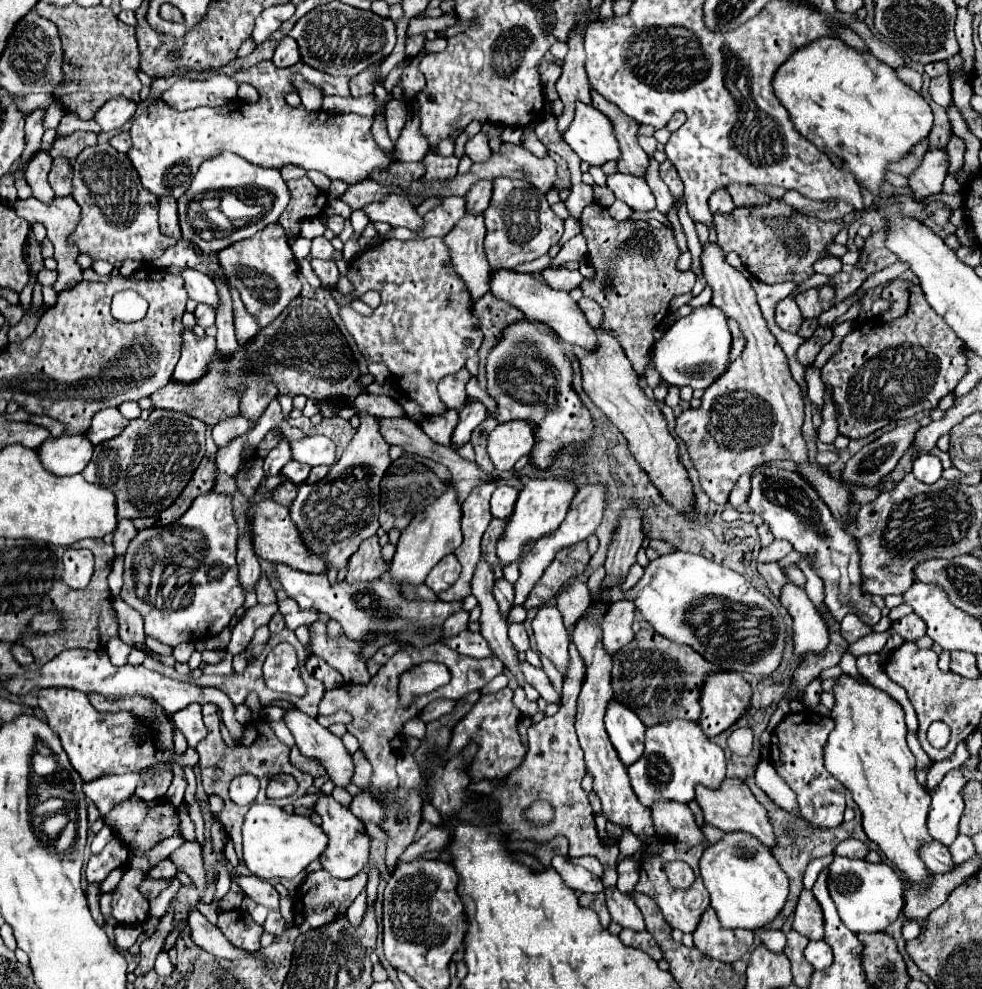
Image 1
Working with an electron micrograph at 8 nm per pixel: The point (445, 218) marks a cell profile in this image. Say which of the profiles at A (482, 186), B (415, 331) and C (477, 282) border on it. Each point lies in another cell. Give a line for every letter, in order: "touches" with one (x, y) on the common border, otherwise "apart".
A: touches (465, 204)
B: touches (413, 239)
C: touches (454, 225)

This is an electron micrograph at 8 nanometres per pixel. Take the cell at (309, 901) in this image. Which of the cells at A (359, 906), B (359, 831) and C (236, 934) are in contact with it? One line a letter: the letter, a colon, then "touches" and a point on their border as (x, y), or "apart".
A: touches (353, 901)
B: touches (340, 877)
C: apart

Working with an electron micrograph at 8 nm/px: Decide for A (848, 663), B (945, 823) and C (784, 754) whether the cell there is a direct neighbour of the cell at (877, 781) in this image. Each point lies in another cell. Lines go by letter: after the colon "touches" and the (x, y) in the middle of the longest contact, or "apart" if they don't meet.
A: touches (853, 675)
B: touches (927, 816)
C: touches (824, 759)

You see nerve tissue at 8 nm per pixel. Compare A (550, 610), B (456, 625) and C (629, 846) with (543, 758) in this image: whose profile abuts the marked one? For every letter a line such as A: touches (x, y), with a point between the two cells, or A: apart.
A: touches (569, 660)
B: apart
C: touches (620, 850)

